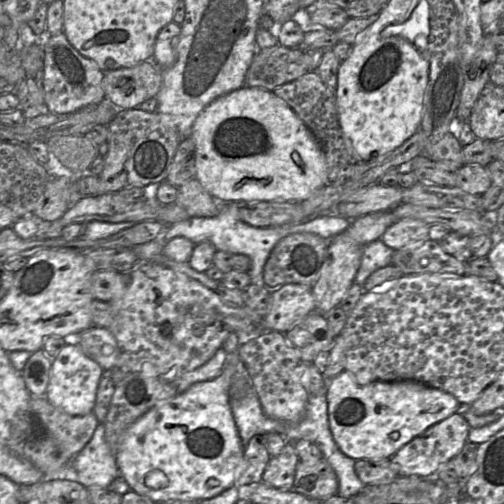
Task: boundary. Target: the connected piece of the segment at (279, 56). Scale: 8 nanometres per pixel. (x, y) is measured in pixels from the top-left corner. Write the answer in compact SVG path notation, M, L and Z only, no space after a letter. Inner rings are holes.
M276 44L258 49L246 73L245 86L273 91L307 72L309 68L306 51Z

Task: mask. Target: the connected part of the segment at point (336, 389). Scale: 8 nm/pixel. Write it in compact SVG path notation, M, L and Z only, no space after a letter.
M348 371L327 382L329 427L339 449L356 460L390 459L429 427L458 413L460 402L451 394L411 380L358 384Z

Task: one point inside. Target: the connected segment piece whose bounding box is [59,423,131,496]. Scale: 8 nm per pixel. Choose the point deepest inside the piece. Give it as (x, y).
(95, 464)

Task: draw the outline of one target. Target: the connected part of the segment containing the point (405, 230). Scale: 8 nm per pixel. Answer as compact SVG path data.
M402 219L394 222L380 238L393 250L401 249L411 243L421 243L428 238L429 225L419 219Z

